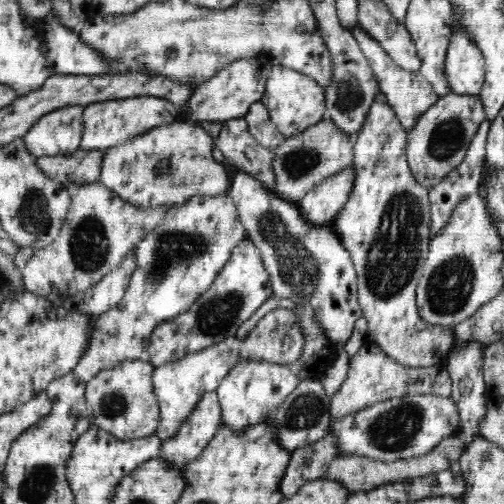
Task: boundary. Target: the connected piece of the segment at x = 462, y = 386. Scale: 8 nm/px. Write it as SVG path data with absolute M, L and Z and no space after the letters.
M470 342L462 344L460 348L450 353L444 366L451 378L451 397L458 407L460 426L457 433L458 439L464 445L470 445L477 437L481 437L480 426L486 414L486 381L483 377L485 352L480 343Z

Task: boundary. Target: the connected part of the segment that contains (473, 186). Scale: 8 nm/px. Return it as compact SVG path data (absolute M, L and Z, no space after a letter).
M486 118L484 122L480 124L478 132L474 134L474 138L472 138L472 142L470 142L470 148L468 148L466 158L464 158L463 162L460 162L460 164L444 176L438 184L435 184L429 189L429 201L431 204L429 232L431 233L431 237L440 234L440 232L446 228L446 224L448 224L448 220L450 220L454 208L456 208L464 198L472 196L472 194L479 189L480 174L482 173L482 168L485 166L485 144L490 125L491 123L488 122Z

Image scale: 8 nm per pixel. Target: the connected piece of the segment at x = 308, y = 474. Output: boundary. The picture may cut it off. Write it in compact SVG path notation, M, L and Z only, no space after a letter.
M330 432L322 440L290 453L289 463L279 484L283 498L292 498L306 482L325 476L330 462L338 456L337 443L334 433Z

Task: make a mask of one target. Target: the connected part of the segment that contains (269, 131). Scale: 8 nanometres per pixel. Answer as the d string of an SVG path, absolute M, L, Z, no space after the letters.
M262 101L255 102L244 117L248 123L250 134L260 146L273 151L284 142L286 137L276 128L266 105Z

